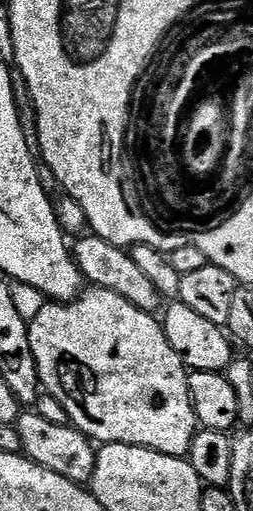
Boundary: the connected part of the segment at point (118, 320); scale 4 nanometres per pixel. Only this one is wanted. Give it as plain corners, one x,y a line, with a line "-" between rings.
88,286
86,289
80,291
74,299
68,299
66,301
47,301
44,302
44,304
44,307
36,313
35,320
33,318
30,320
27,329
29,333
29,345
35,358
42,390
46,392
46,394
54,397
57,401
61,401
65,413
69,413
71,426
75,427
81,434
86,435
88,439
99,445
105,443
120,443
121,445
133,445
134,447
153,449
166,455
186,456
192,437
195,436
197,430
195,410
191,405
191,398
189,397
189,391
187,389
187,376
189,371
183,366
181,357
170,347
169,341
163,333
160,320
156,318
154,314
137,309
132,303
125,301
125,297
121,297
109,289
101,289
100,287
93,286

